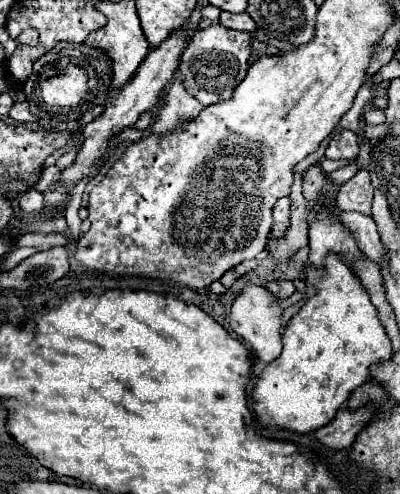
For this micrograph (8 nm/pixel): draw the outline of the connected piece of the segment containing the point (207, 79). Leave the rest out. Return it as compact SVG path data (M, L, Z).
M212 23L190 39L184 55L182 55L182 81L188 93L192 93L202 105L214 105L218 101L226 101L232 97L236 85L246 77L248 59L252 51L252 35L244 31L226 29L220 23Z

